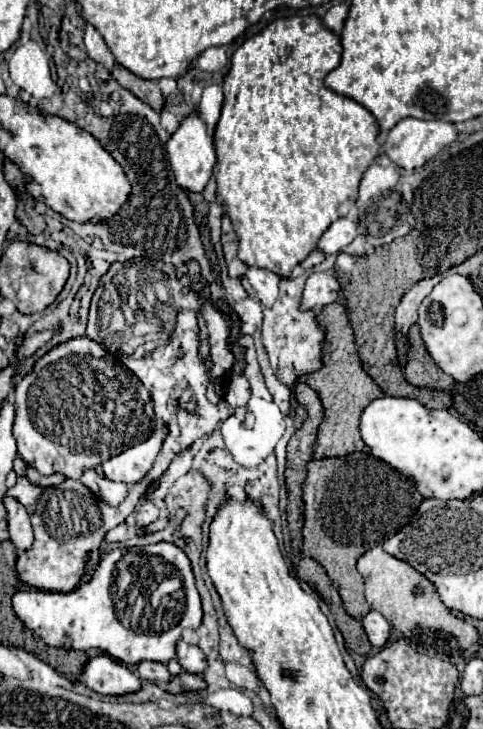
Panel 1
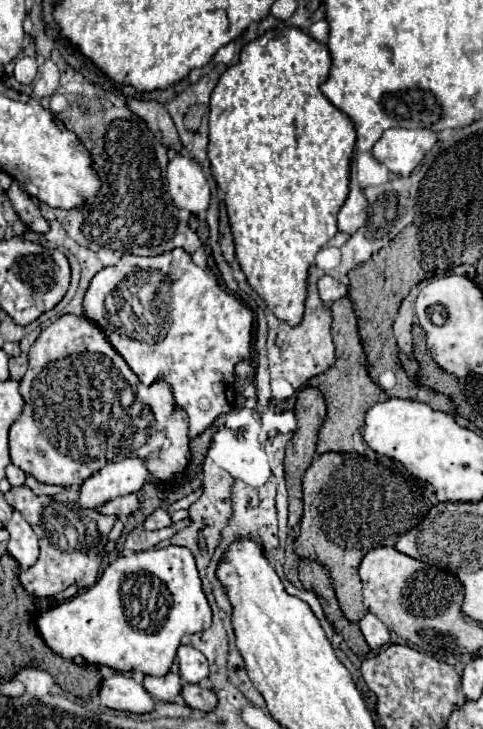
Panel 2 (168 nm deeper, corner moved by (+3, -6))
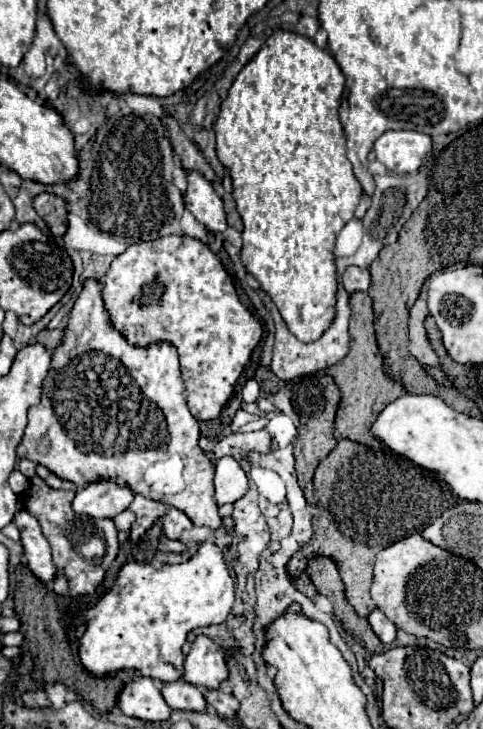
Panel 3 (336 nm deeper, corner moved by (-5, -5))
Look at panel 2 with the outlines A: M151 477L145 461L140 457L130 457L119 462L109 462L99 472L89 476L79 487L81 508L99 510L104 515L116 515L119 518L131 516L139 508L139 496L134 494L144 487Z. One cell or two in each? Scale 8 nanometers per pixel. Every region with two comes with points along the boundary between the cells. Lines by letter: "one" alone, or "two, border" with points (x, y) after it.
A: two, border (133, 493), (117, 495), (105, 502), (99, 509)

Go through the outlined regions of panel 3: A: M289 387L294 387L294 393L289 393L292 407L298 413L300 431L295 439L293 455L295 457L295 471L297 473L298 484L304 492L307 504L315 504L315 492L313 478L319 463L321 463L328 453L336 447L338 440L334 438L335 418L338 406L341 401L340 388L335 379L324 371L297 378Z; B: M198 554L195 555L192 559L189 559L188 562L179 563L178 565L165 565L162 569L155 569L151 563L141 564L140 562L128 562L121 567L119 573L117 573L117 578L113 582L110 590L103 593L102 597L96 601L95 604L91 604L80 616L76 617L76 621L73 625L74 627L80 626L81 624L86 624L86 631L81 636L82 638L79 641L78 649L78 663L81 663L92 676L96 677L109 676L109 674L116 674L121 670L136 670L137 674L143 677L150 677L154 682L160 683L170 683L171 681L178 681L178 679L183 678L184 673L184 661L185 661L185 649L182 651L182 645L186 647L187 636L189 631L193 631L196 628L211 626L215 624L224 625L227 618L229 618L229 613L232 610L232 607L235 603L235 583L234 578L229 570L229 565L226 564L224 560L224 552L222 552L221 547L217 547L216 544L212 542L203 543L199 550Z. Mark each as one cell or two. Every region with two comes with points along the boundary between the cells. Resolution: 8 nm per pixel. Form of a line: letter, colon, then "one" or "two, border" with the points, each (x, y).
A: one
B: one

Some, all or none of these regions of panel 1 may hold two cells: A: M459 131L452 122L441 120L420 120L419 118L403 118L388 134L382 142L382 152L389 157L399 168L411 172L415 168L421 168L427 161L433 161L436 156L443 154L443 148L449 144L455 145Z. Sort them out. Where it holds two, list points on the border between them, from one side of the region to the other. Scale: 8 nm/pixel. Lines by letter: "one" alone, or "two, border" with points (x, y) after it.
A: one

